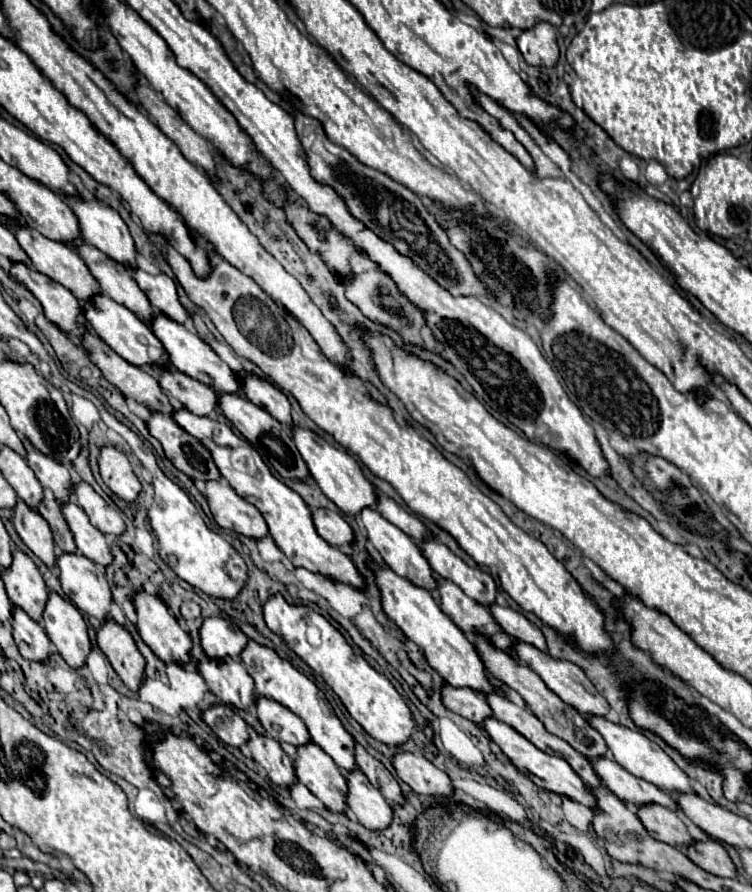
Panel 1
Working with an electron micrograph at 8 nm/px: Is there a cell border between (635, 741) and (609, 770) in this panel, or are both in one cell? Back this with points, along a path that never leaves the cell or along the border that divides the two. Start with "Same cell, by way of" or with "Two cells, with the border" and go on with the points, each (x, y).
Two cells, with the border (608, 753), (613, 756), (616, 763), (619, 763), (632, 775), (645, 779), (648, 783), (652, 783), (652, 785), (656, 785), (656, 787), (674, 795)

